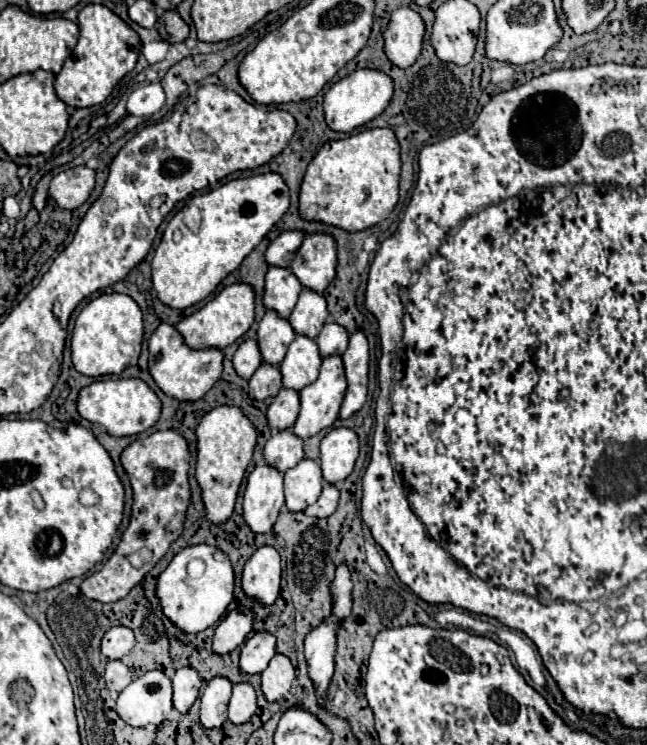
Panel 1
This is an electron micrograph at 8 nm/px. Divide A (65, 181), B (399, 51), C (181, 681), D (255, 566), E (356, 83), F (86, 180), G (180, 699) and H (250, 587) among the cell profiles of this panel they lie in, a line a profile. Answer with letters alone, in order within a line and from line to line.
A F
B
C G
D H
E

